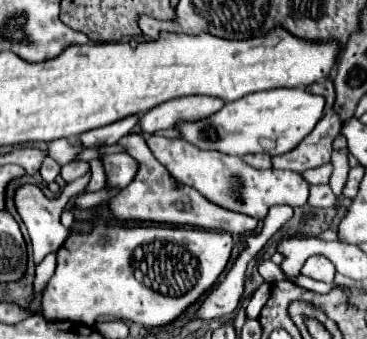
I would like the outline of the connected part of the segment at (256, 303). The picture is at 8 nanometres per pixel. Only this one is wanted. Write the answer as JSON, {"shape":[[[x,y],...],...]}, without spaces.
{"shape":[[[263,283],[263,285],[255,291],[255,295],[251,297],[251,301],[249,301],[247,309],[245,309],[247,319],[257,319],[257,317],[259,317],[261,309],[265,307],[265,303],[267,303],[267,299],[269,299],[269,289],[271,289],[271,285],[269,285],[269,283]]]}

